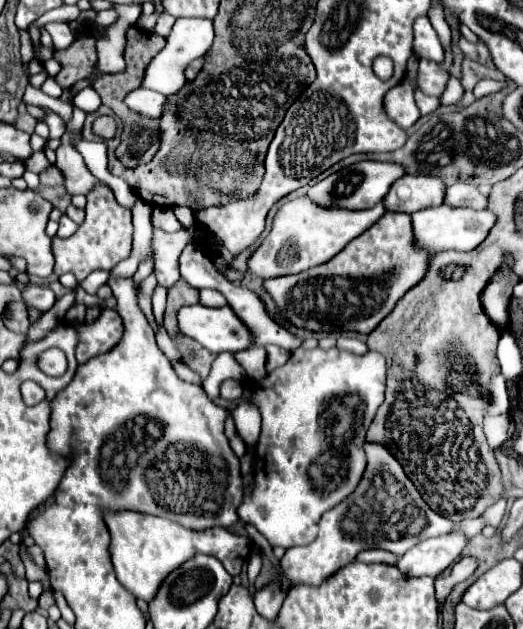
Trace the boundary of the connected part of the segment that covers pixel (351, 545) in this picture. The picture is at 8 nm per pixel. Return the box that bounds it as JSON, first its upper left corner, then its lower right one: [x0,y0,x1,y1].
[280,442,488,584]

